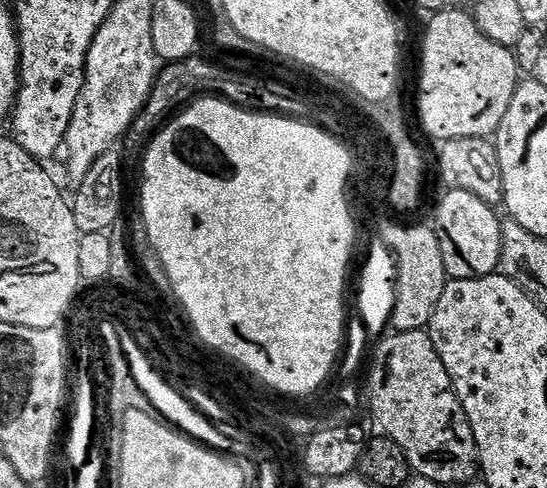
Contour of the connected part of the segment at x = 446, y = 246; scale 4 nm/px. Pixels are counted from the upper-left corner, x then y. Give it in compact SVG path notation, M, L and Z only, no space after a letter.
M454 189L439 203L433 226L441 245L442 261L450 280L474 279L481 275L494 275L505 255L505 231L499 228L496 208L468 191Z

